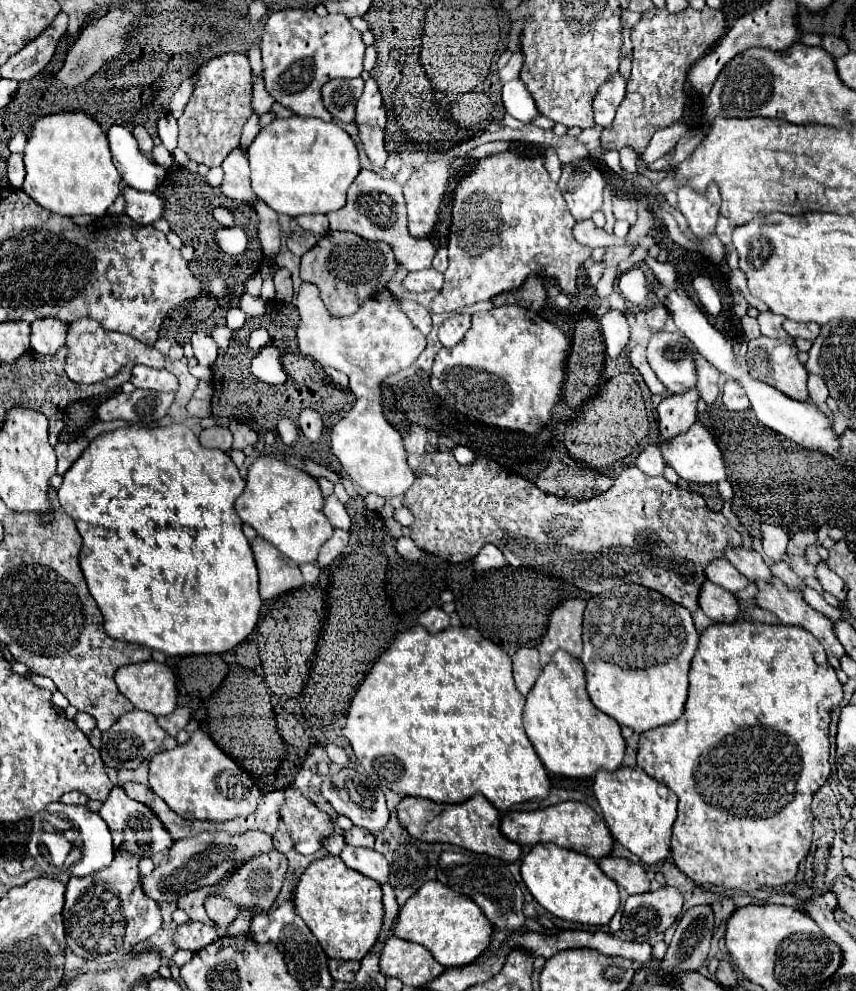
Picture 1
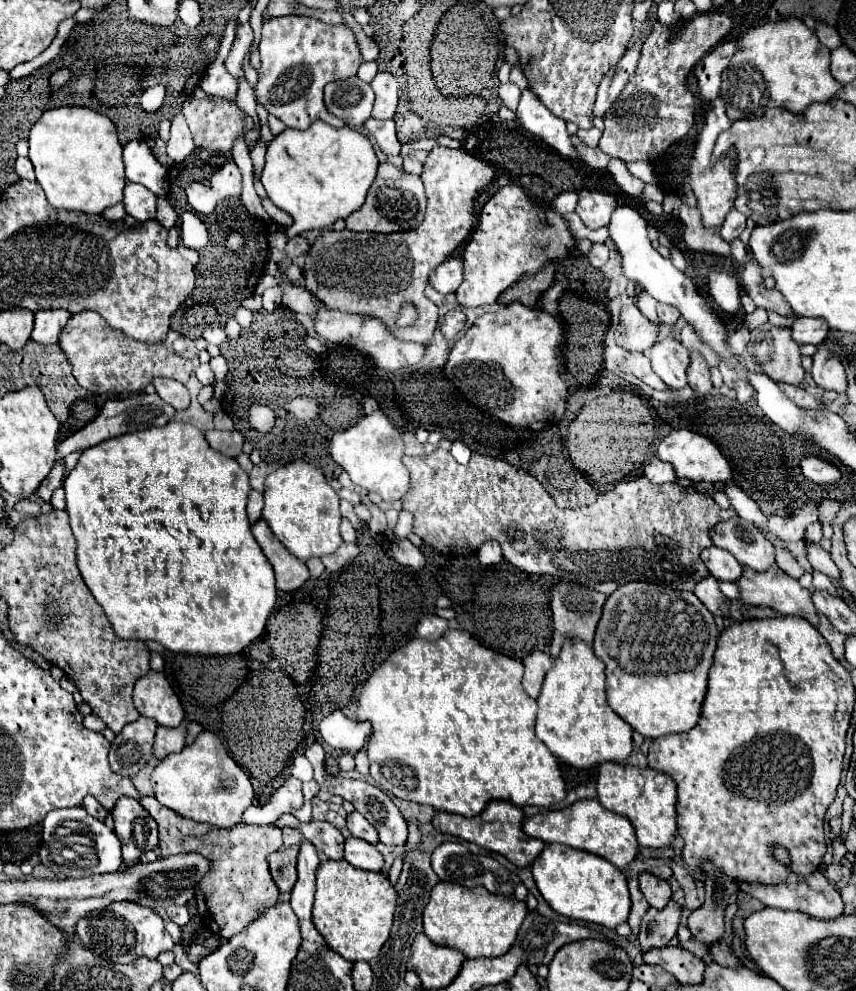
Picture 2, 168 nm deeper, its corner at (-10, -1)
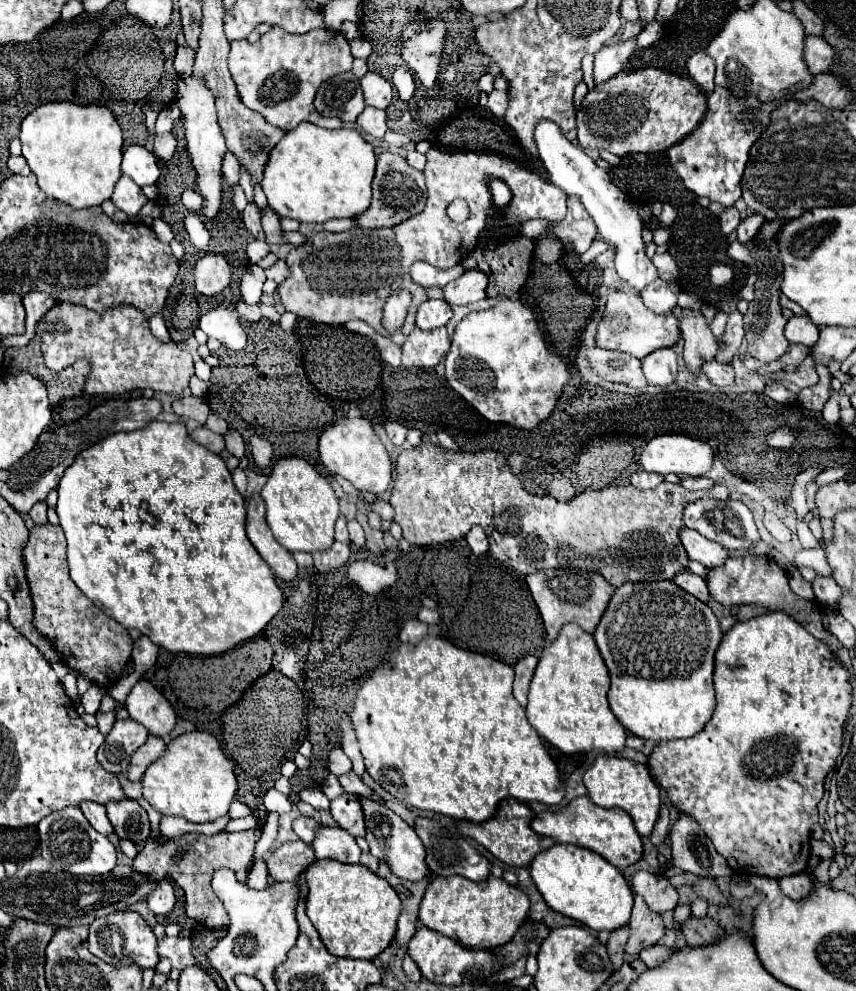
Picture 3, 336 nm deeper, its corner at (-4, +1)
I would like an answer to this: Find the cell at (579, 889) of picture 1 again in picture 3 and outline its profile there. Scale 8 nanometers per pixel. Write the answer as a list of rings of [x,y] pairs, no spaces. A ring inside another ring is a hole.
[[[555,844],[535,856],[529,872],[543,900],[555,912],[569,916],[597,932],[613,932],[615,928],[621,928],[629,922],[633,892],[625,882],[621,870],[613,864],[607,864],[607,860],[603,860],[599,854],[579,846]]]

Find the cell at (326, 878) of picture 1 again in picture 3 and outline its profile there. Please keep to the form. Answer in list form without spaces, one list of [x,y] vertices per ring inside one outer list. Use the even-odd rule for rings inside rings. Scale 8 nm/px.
[[[315,860],[305,874],[309,888],[307,916],[331,954],[373,960],[389,946],[395,936],[401,900],[387,880],[363,864],[341,864],[337,860]]]

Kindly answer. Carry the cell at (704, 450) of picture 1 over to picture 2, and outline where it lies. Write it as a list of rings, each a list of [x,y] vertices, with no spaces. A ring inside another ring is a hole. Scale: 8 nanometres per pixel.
[[[673,430],[665,436],[657,448],[657,458],[669,462],[677,474],[677,478],[691,478],[695,482],[729,482],[731,480],[731,466],[727,458],[721,454],[709,438],[701,434],[693,434],[689,430]]]

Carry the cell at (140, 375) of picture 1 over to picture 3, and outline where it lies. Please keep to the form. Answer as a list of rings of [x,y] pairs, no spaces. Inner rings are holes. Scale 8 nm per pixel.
[[[179,398],[179,402],[175,400],[173,404],[173,412],[179,414],[179,416],[185,416],[185,418],[193,418],[197,420],[199,424],[205,424],[207,420],[207,414],[209,414],[209,406],[207,402],[203,402],[201,398]],[[179,404],[179,406],[177,406]]]

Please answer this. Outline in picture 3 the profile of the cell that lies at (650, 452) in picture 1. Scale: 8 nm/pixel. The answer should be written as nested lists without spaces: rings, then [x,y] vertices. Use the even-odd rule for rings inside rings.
[[[643,468],[637,470],[635,474],[631,474],[631,484],[633,484],[635,488],[641,488],[641,490],[645,490],[645,488],[655,488],[655,486],[659,486],[661,482],[663,482],[663,476],[661,476],[661,474],[657,474],[657,472],[643,472]]]

